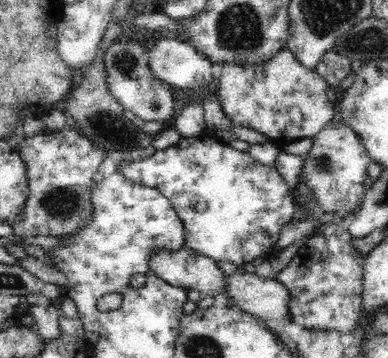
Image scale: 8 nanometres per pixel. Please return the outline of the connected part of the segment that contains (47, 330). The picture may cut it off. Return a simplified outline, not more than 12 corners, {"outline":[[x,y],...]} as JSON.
{"outline":[[41,295],[21,301],[41,338],[61,336],[56,302]]}

